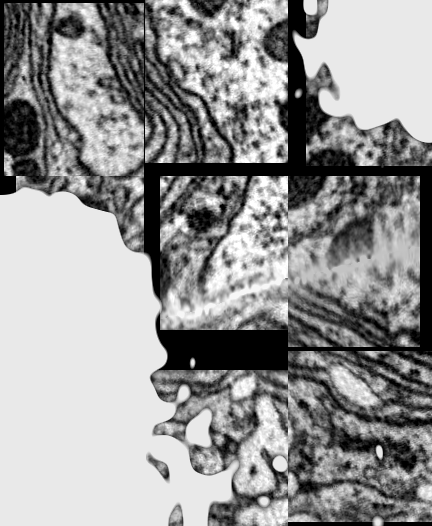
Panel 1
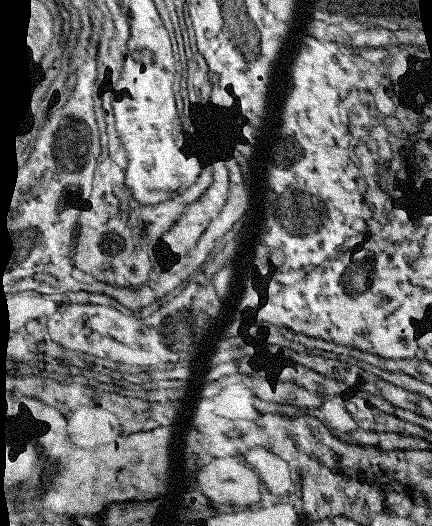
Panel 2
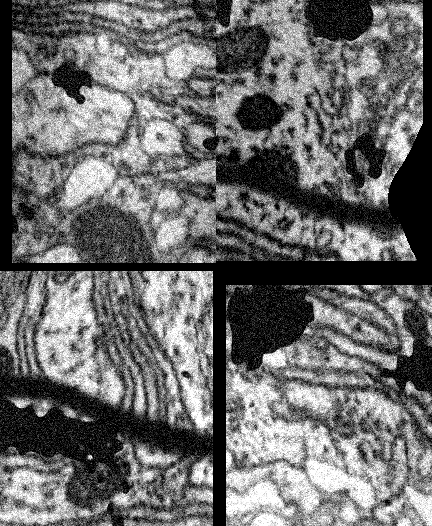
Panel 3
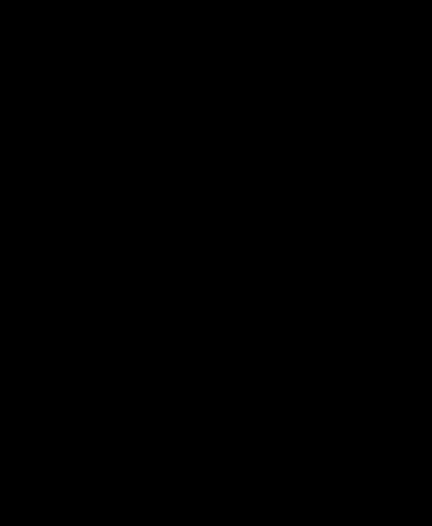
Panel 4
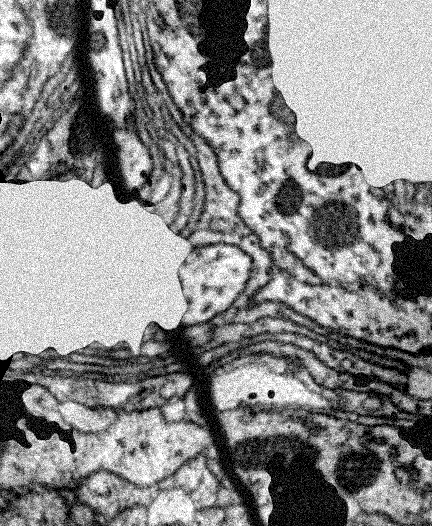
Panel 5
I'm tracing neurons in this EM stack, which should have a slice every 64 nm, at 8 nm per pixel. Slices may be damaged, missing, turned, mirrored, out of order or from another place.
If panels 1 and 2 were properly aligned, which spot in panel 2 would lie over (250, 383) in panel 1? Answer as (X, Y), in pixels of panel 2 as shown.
(240, 407)

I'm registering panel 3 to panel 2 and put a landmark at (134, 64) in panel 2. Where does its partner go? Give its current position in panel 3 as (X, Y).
(52, 285)

